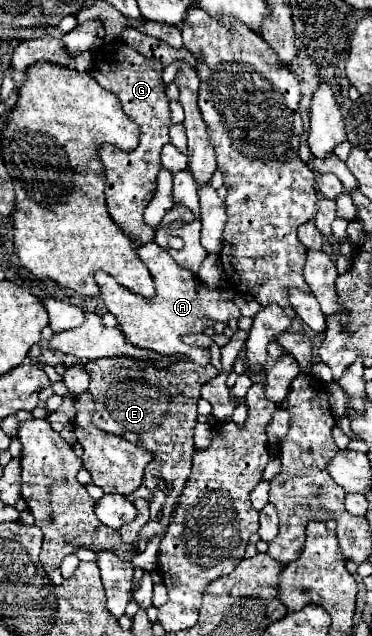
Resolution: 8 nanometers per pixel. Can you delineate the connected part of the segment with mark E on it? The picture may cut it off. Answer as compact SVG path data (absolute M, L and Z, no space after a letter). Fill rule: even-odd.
M135 357L93 359L85 363L85 371L91 377L89 391L95 402L95 425L101 431L117 433L153 453L153 461L145 467L143 475L143 485L153 493L149 499L151 517L131 543L135 551L139 541L151 541L155 535L163 535L171 523L177 497L191 475L191 457L195 451L193 427L197 423L197 401L201 397L199 389L219 375L219 371L213 365L201 367L193 361L177 361L161 369L153 367L151 359L137 359L137 371L129 371L127 359Z

